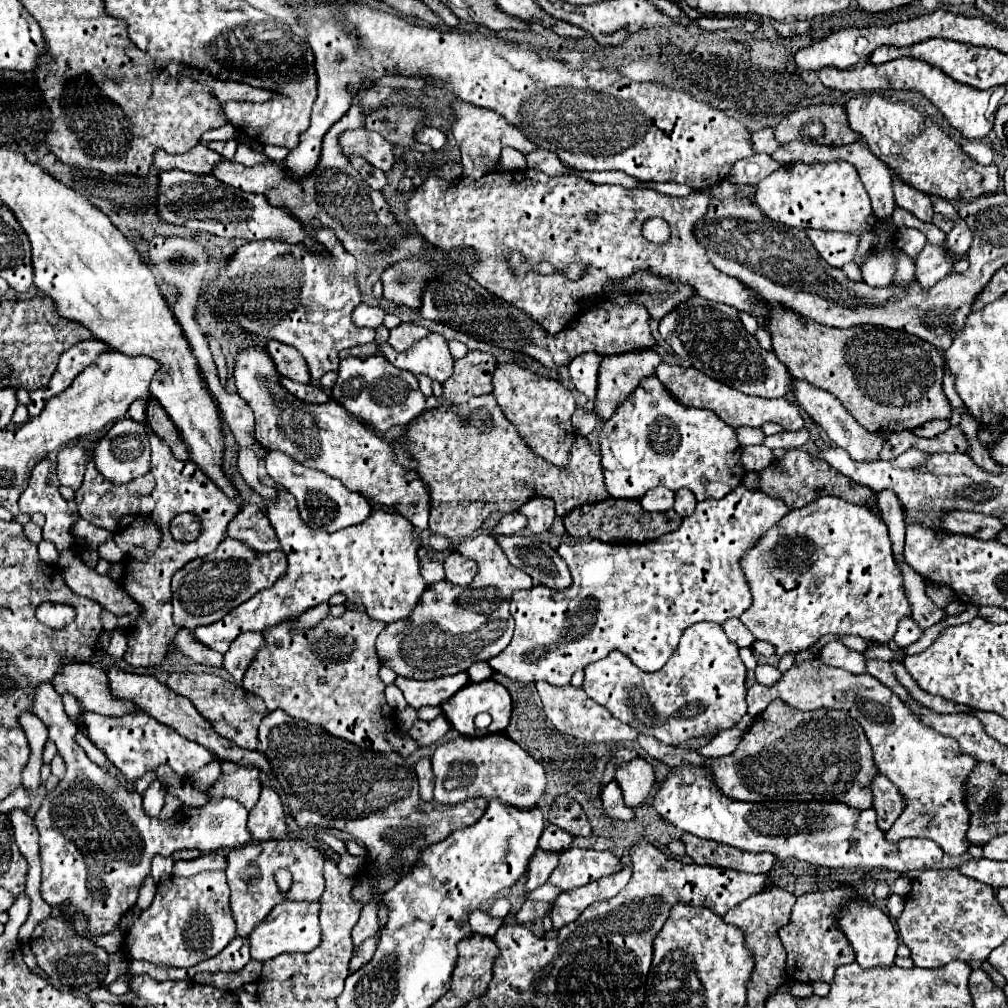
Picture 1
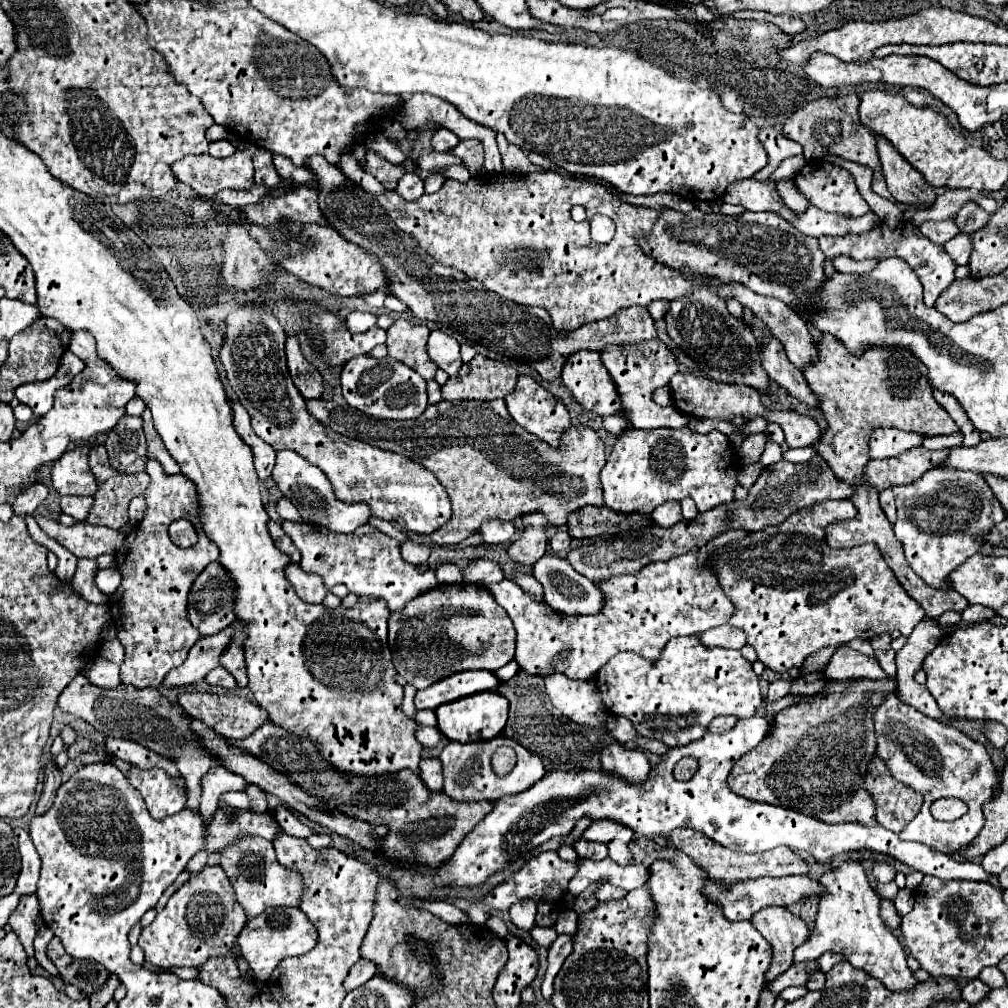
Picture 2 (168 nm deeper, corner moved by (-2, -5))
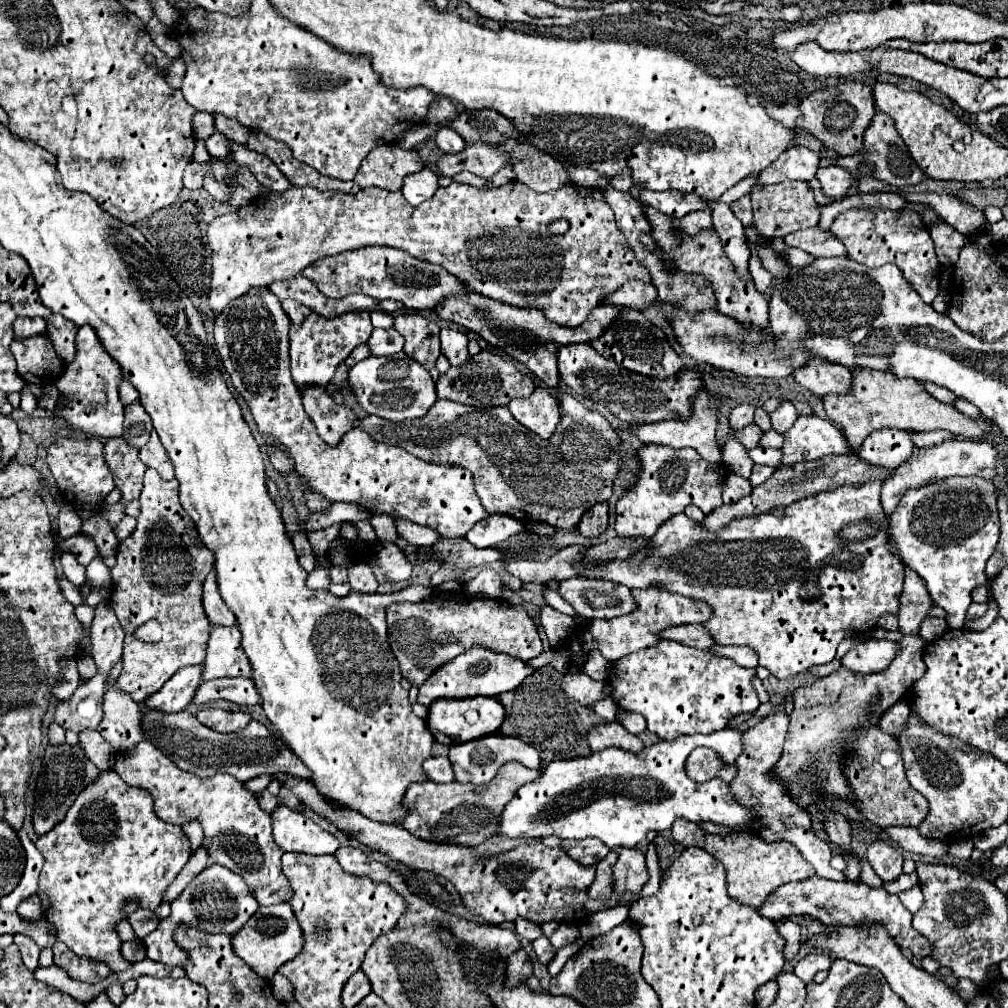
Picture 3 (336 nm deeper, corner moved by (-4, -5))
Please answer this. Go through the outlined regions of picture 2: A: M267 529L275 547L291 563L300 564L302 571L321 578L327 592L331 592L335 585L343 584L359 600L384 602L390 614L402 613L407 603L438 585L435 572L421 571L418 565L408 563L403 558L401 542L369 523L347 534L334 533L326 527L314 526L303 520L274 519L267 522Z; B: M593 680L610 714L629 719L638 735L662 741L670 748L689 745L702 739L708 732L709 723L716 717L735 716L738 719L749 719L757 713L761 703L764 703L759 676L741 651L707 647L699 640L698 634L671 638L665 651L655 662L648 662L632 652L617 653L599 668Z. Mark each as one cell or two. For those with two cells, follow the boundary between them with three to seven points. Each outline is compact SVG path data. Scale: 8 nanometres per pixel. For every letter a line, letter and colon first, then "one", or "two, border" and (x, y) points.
A: two, border (281, 521), (281, 529), (297, 549), (300, 563)
B: one

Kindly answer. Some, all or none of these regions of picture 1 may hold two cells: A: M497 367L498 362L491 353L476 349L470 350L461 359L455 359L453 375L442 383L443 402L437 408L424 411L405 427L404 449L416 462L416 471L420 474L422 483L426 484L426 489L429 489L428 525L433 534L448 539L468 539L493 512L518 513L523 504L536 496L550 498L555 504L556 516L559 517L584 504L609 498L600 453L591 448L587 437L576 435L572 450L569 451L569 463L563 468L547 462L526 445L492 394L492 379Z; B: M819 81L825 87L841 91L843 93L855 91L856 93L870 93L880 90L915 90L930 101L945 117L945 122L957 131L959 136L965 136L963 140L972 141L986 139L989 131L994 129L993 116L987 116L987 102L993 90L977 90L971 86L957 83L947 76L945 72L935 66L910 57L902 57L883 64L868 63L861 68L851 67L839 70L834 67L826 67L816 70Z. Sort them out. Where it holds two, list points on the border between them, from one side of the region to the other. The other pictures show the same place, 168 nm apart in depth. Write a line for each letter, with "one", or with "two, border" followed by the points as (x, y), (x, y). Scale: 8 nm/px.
A: two, border (491, 393), (474, 395), (466, 401), (456, 403), (443, 402)
B: one

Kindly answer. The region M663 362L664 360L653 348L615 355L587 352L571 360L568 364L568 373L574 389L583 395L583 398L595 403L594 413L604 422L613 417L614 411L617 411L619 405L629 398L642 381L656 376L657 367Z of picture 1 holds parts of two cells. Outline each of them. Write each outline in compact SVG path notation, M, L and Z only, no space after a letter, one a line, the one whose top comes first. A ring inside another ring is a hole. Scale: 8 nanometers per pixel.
M653 348L639 350L638 352L625 352L615 355L603 355L598 371L598 387L596 399L594 399L594 413L602 418L602 421L613 417L619 405L629 398L629 395L637 389L646 378L656 376L657 367L664 360Z
M595 352L581 353L568 364L568 373L574 389L590 402L596 399L598 371L602 358L603 355Z

